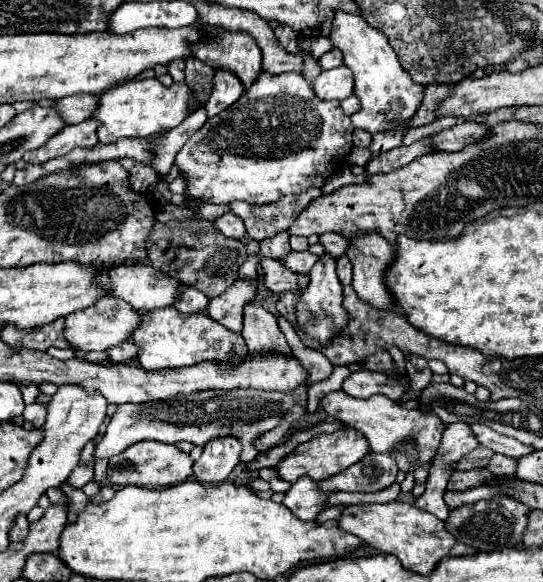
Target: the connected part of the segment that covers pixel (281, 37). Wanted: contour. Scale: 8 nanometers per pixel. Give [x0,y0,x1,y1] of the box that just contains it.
[275,24,299,54]

